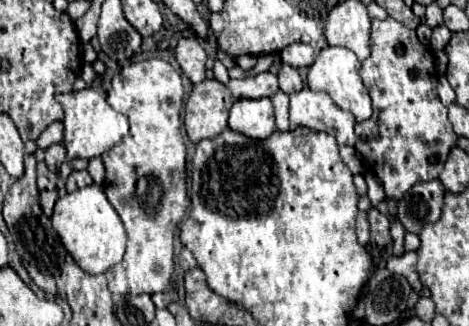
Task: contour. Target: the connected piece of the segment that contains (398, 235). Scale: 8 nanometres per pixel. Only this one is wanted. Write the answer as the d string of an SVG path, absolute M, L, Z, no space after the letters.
M398 217L392 219L392 227L390 227L390 231L392 231L392 239L394 239L394 253L400 257L400 255L404 255L402 241L404 241L404 233L406 233L406 229L404 229L404 225L400 223Z

